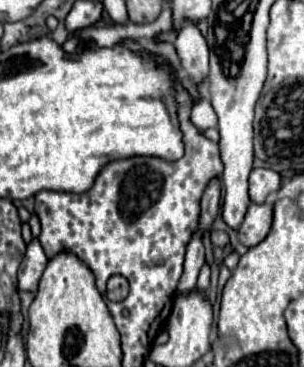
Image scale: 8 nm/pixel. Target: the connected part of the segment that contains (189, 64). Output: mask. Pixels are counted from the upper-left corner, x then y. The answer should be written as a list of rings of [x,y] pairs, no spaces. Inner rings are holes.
[[[182,20],[174,38],[174,46],[182,68],[194,82],[202,82],[208,76],[208,44],[194,20]]]

